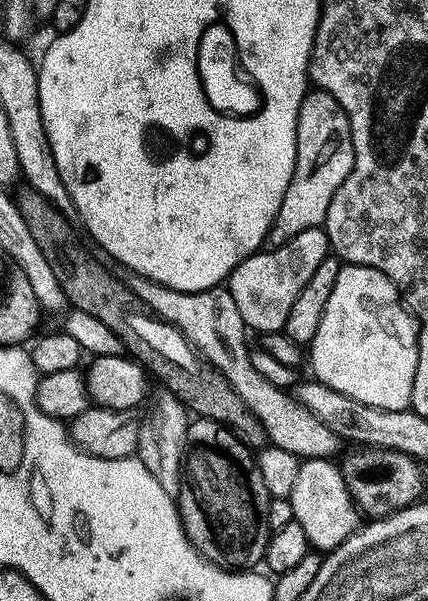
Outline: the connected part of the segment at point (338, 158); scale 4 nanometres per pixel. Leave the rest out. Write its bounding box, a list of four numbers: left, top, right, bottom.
[264,90,354,248]

